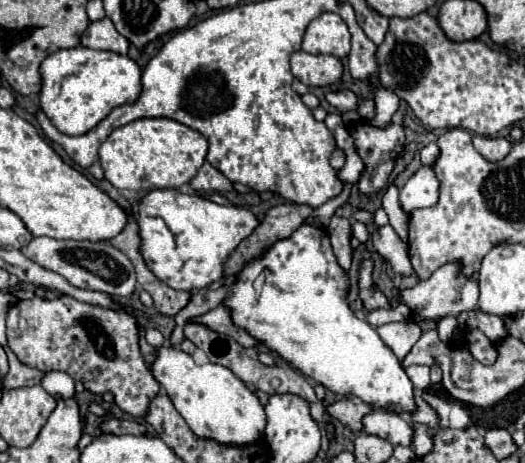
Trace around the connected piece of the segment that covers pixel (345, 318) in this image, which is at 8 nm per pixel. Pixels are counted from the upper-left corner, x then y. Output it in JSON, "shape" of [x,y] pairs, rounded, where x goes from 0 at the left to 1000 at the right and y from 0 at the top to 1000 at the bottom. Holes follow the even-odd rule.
{"shape":[[[577,482],[554,512],[524,521],[509,542],[501,542],[493,559],[478,559],[474,568],[467,568],[421,659],[436,663],[440,693],[448,693],[451,706],[467,711],[497,745],[535,767],[554,793],[570,797],[581,814],[611,827],[619,840],[650,853],[680,853],[688,857],[688,866],[714,879],[741,879],[756,892],[783,892],[790,883],[787,827],[779,823],[752,762],[726,737],[718,715],[699,693],[684,693],[676,685],[665,663],[661,637],[665,594],[642,568],[642,555],[627,525],[627,508],[611,490]],[[493,590],[501,590],[505,605],[495,637],[490,637],[482,624],[482,603]]]}

